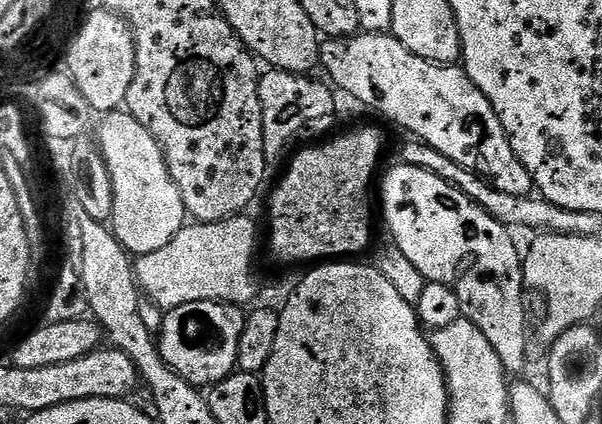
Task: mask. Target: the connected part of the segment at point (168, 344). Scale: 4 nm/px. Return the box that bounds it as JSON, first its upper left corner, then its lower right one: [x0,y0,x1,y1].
[157,300,245,386]

